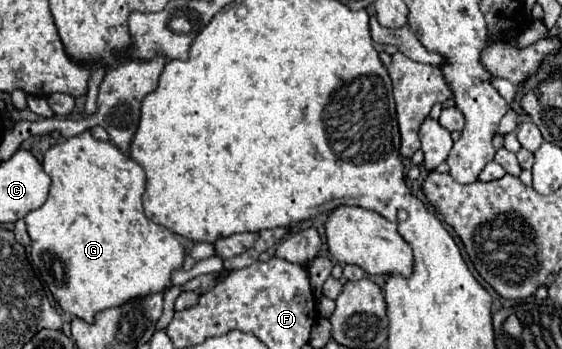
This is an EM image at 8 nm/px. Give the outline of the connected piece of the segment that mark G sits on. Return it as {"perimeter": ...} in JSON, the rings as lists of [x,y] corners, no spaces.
{"perimeter":[[[84,131],[54,145],[44,155],[42,167],[52,179],[48,199],[24,219],[32,239],[32,261],[50,293],[66,313],[86,323],[94,323],[94,317],[100,311],[170,289],[170,277],[174,271],[182,269],[186,251],[178,235],[144,215],[142,193],[146,189],[146,175],[136,161],[124,155],[110,141],[98,141],[90,135],[90,131]]]}

